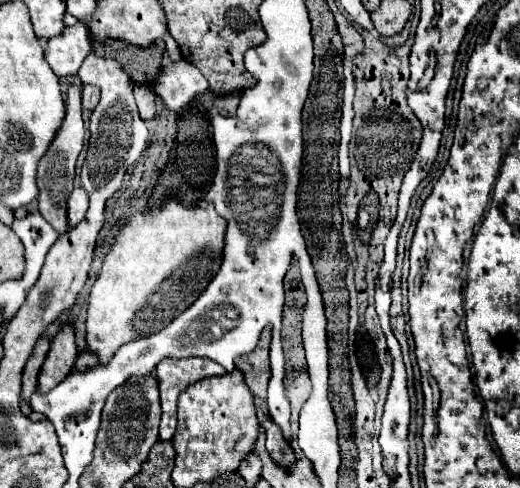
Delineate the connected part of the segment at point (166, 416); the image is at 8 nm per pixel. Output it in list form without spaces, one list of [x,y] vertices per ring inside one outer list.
[[[163,358],[157,364],[157,378],[159,378],[159,392],[161,392],[161,424],[159,424],[159,438],[169,440],[175,434],[177,424],[177,398],[179,394],[193,382],[209,378],[209,376],[223,376],[225,368],[209,358]]]

